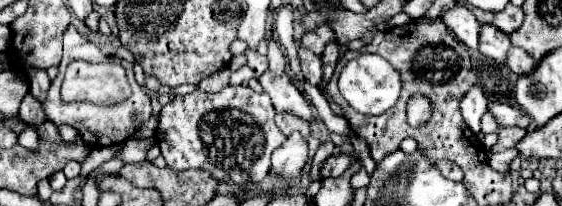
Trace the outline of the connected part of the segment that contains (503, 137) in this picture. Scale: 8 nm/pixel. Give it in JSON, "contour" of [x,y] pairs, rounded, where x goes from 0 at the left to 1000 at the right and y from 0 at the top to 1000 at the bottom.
{"contour":[[[891,621],[888,631],[888,680],[884,699],[870,728],[870,738],[891,738],[891,728],[902,728],[902,718],[916,718],[920,689],[934,660],[934,631],[931,621]]]}

